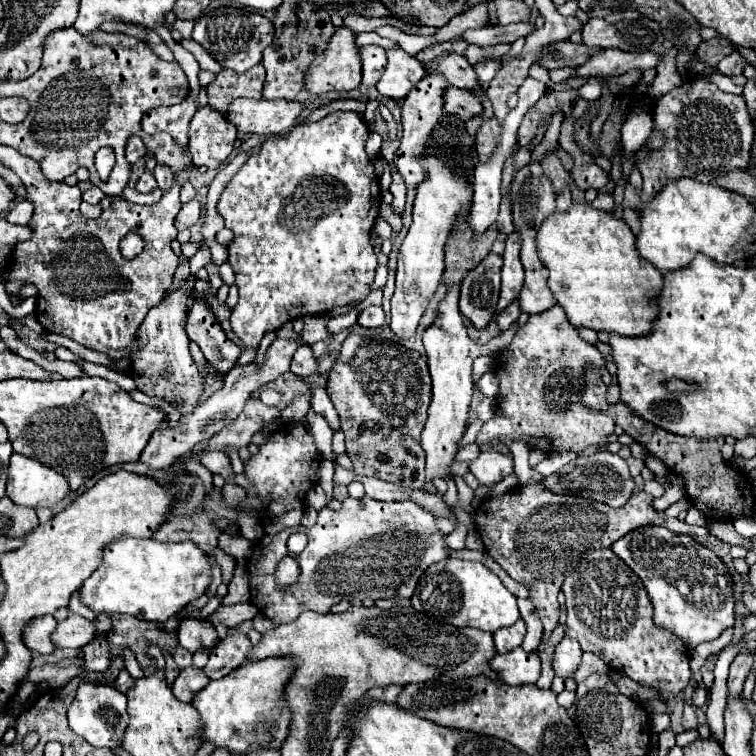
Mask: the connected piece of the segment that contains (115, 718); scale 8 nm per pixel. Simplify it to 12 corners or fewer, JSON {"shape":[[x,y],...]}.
{"shape":[[81,683],[69,727],[93,747],[121,745],[127,697]]}

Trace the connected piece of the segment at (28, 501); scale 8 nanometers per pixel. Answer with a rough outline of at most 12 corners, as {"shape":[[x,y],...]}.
{"shape":[[13,453],[7,495],[51,507],[69,493],[65,475]]}

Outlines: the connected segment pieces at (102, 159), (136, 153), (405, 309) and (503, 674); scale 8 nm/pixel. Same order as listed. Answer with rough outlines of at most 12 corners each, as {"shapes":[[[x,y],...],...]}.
{"shapes":[[[113,149],[97,151],[97,171],[107,181],[113,165]],[[129,137],[125,157],[135,163],[145,155],[145,145],[139,137]],[[433,155],[401,243],[391,331],[409,339],[473,191]],[[521,647],[495,655],[491,669],[509,685],[535,683],[537,653]]]}

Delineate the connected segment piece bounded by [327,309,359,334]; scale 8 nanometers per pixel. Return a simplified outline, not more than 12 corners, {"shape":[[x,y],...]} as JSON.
{"shape":[[358,311],[333,317],[327,329],[338,334],[357,323]]}

